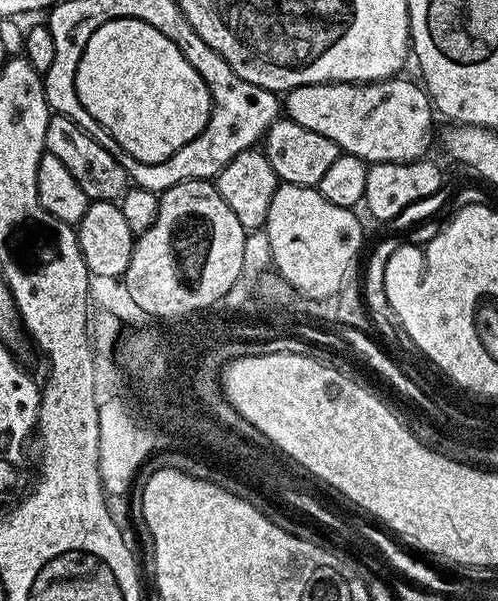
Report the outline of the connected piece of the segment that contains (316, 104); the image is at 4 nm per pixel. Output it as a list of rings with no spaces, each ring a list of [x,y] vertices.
[[[403,76],[384,78],[381,82],[329,82],[328,84],[308,84],[292,88],[284,94],[284,114],[300,128],[309,128],[328,136],[338,145],[343,154],[361,158],[367,164],[375,162],[417,162],[430,146],[430,129],[434,126],[435,111],[429,94],[417,81],[409,82]]]

